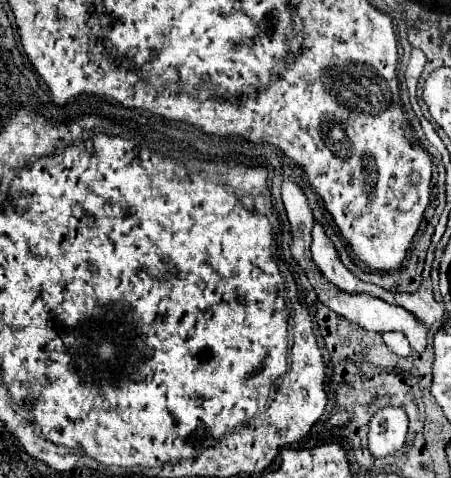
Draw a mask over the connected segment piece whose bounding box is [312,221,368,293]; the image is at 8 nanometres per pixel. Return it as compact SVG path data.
M314 221L312 227L312 259L320 267L324 277L338 289L348 293L364 293L364 289L368 289L366 281L358 279L350 269L344 267L334 243L326 237L324 225L320 225L318 221Z

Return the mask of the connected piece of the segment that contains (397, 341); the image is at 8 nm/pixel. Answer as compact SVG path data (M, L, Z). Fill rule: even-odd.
M384 333L384 341L396 355L402 355L402 357L412 355L412 349L410 349L404 333Z

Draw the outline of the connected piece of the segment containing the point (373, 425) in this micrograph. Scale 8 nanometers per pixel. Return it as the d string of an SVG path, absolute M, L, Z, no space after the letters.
M386 405L370 417L368 445L374 457L384 457L404 445L408 431L408 417L402 407Z

